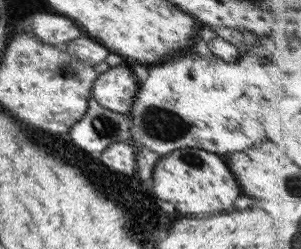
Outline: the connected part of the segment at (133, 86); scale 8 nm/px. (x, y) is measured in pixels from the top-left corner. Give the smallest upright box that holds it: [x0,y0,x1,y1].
[90,66,139,114]

